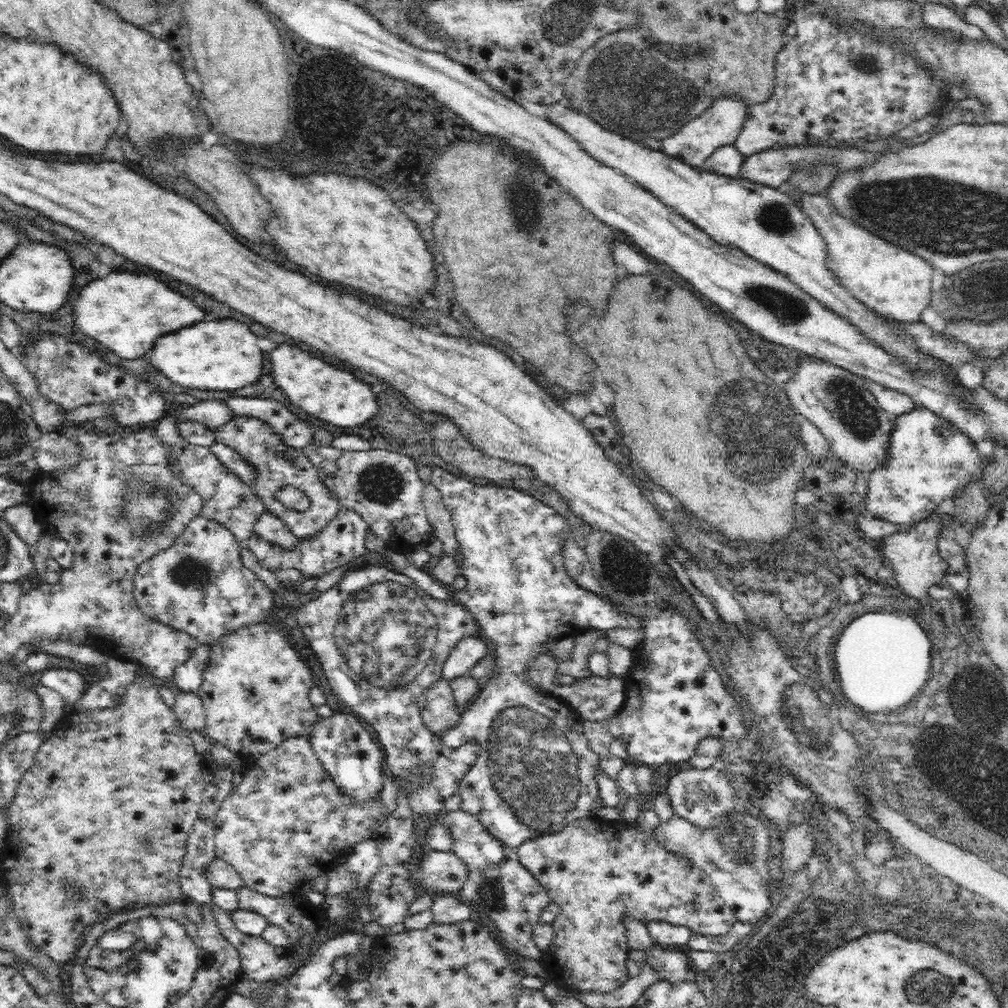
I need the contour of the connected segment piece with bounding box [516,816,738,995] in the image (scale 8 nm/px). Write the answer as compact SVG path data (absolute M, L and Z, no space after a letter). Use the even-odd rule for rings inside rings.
M593 816L588 818L575 820L569 824L562 832L552 835L538 836L534 839L526 840L517 850L517 857L519 861L540 881L540 884L550 893L554 903L562 908L556 921L553 923L554 938L552 944L546 951L546 956L543 957L543 962L546 968L553 973L553 975L561 975L561 980L566 982L566 986L578 990L580 993L596 993L599 995L608 994L620 988L628 982L629 976L627 971L627 956L629 944L624 930L624 925L621 924L621 917L626 913L646 924L651 921L665 921L676 925L684 925L690 927L693 932L708 936L718 936L719 934L726 934L732 925L738 920L733 910L725 904L724 900L716 893L716 888L713 885L712 879L704 874L703 870L696 866L690 859L681 859L674 855L674 853L667 852L661 848L654 840L653 834L643 833L634 826L629 830L628 827L622 827L618 822L615 824L604 823L598 821Z

